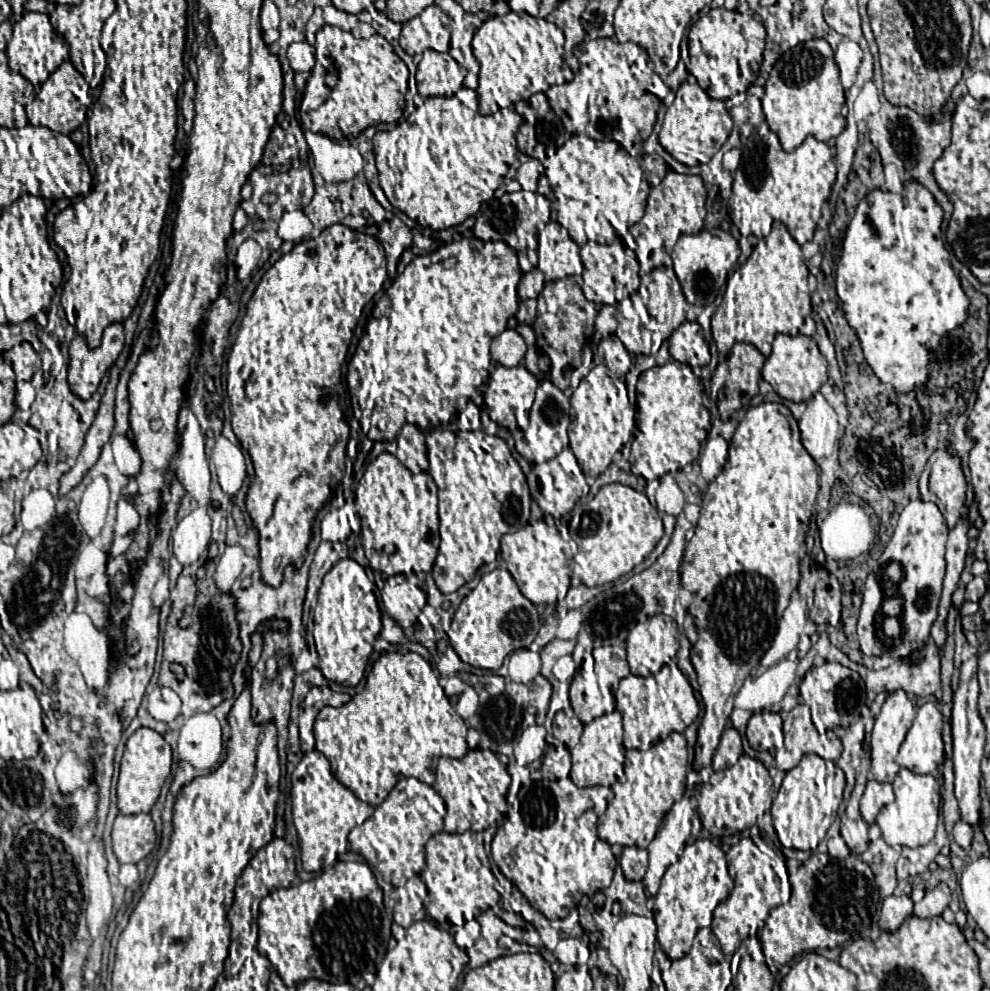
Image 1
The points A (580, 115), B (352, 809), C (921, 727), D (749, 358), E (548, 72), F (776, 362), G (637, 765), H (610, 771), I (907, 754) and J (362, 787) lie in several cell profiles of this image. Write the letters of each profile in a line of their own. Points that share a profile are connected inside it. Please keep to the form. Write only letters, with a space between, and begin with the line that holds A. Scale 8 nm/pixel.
A
B
C I
D
E
F
G
H
J

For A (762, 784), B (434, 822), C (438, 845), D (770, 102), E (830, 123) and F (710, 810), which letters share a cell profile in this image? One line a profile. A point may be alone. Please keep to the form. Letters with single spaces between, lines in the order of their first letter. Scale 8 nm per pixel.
A F
B
C
D E

